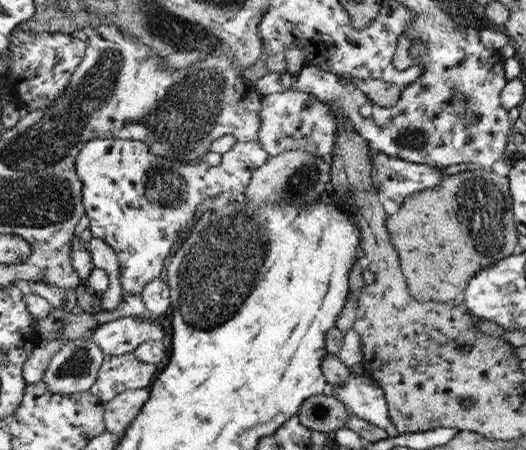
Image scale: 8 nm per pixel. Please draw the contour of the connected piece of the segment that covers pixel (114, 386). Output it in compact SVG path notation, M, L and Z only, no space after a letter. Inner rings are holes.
M133 352L120 356L107 355L90 392L96 394L98 400L107 403L125 390L149 387L156 370L155 364L138 359Z

